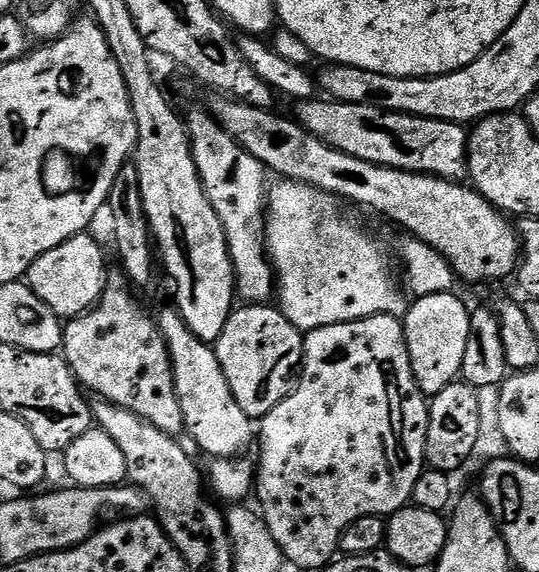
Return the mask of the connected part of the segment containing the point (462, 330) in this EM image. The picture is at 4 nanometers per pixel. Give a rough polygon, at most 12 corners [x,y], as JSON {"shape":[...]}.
{"shape":[[454,294],[402,318],[414,379],[435,395],[460,377],[472,315]]}

